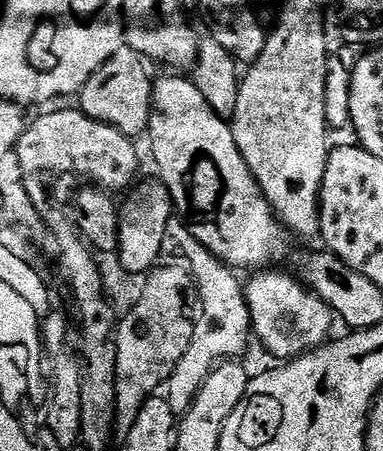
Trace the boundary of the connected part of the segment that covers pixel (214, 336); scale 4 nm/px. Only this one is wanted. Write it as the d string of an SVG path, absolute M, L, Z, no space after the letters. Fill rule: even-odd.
M212 256L208 260L209 262L204 262L200 266L200 278L198 274L203 326L197 329L189 350L182 356L181 362L166 383L168 403L180 416L186 415L191 409L213 370L225 360L239 359L239 354L248 346L248 337L251 339L254 334L252 316L248 311L248 296L242 282L232 275L235 273L219 258Z

